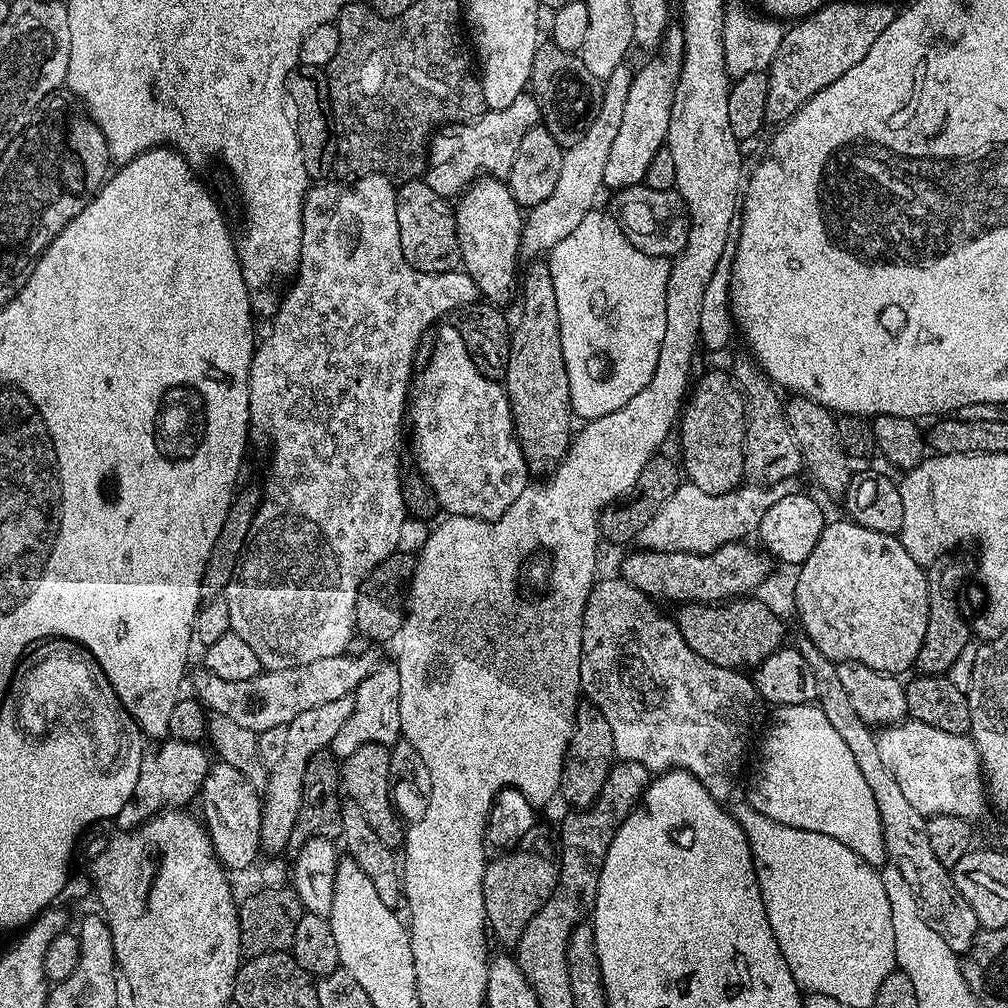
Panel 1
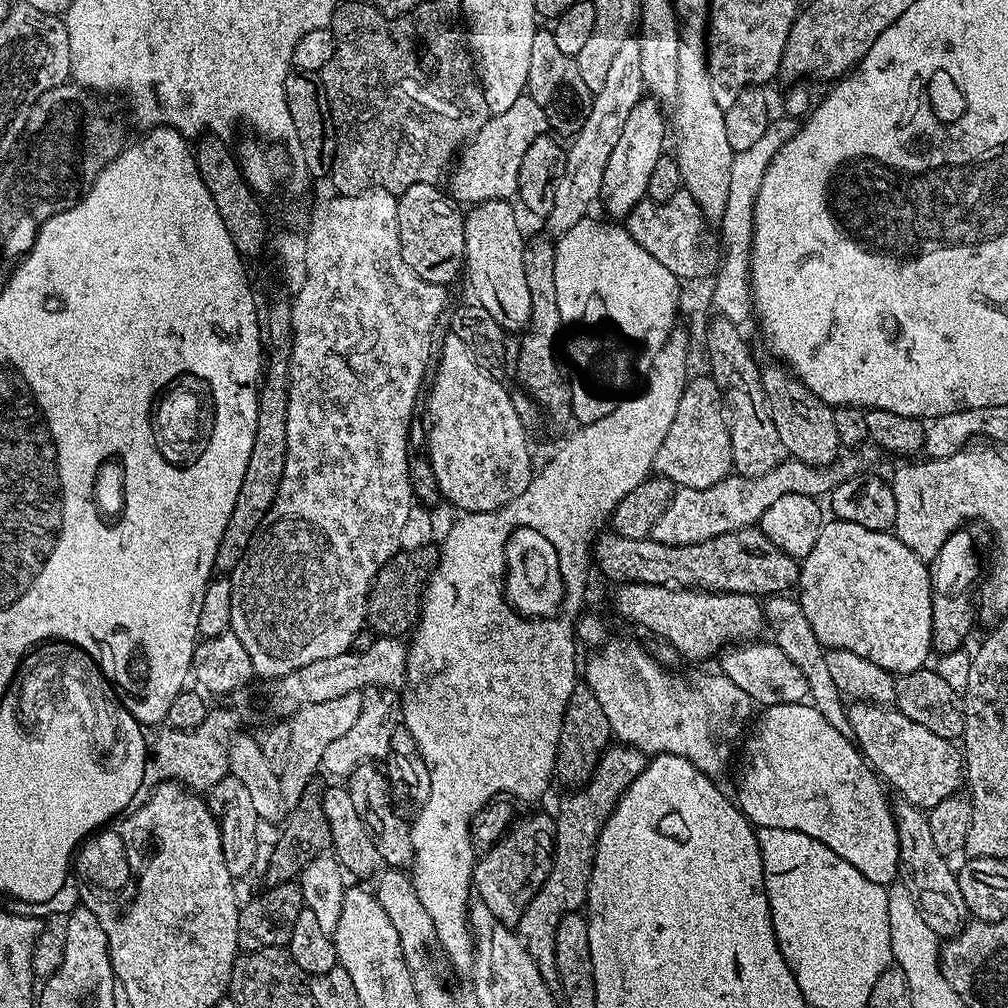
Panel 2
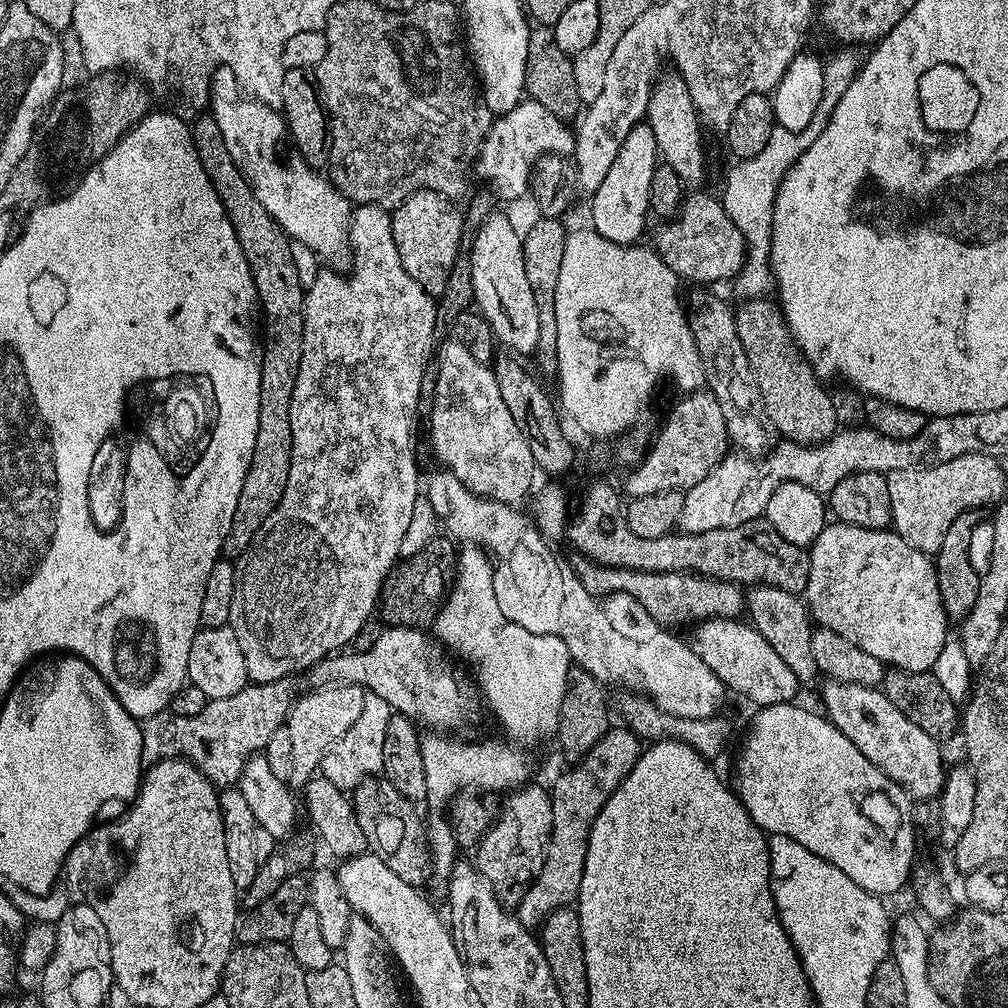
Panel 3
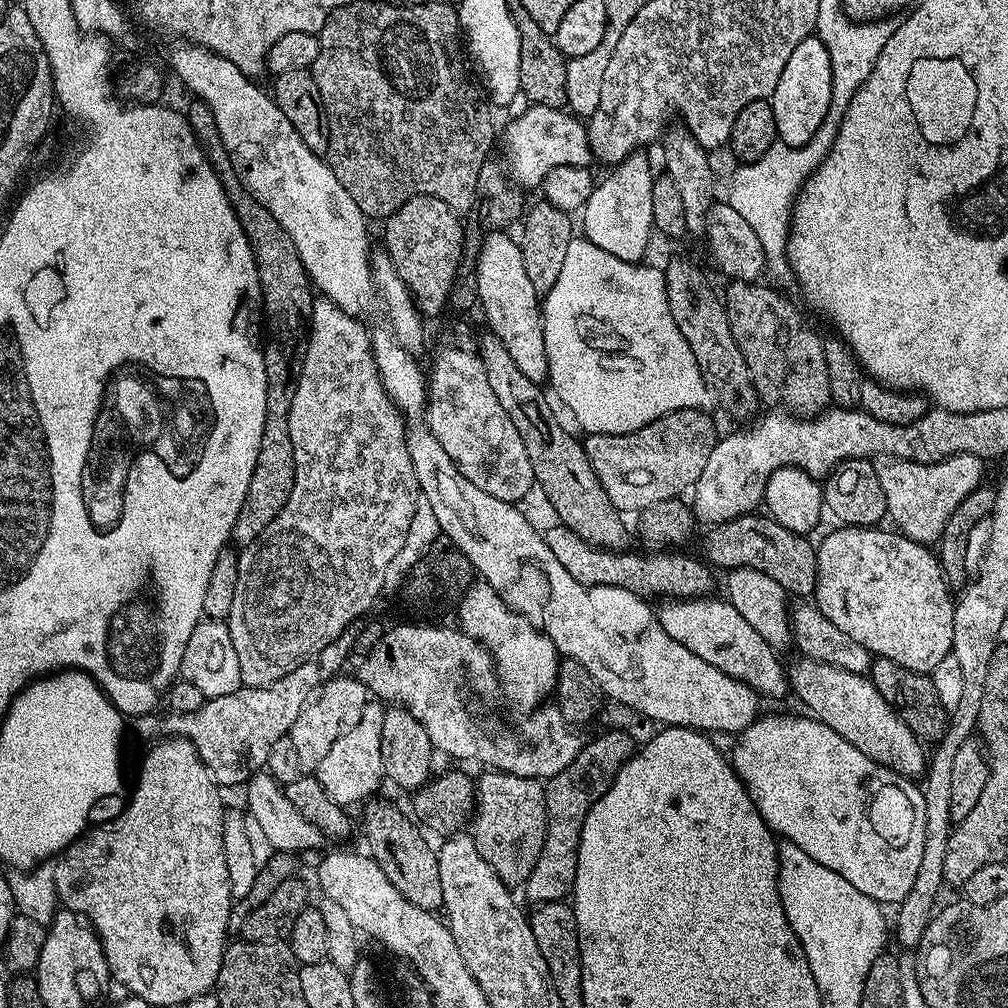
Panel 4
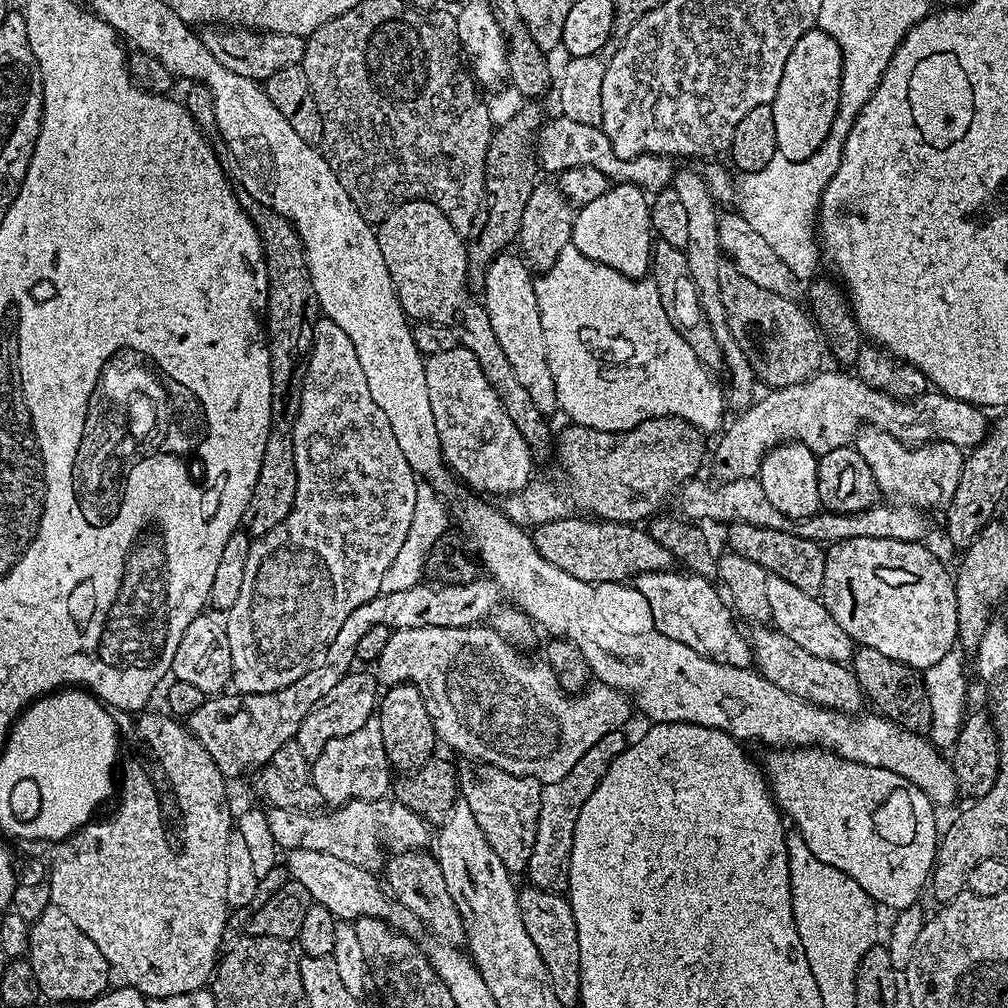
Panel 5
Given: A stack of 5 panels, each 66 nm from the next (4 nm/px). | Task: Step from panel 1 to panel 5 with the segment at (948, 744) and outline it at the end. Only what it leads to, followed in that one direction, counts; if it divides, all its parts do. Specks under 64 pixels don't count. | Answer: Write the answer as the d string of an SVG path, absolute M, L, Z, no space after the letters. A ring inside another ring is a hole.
M756 626L751 631L750 643L755 667L760 675L774 682L774 686L782 686L786 694L794 694L807 704L829 708L831 712L856 714L861 711L863 704L865 706L866 697L848 664L839 664L830 658L818 658L802 650L794 638L786 638L786 634L777 632L771 626Z

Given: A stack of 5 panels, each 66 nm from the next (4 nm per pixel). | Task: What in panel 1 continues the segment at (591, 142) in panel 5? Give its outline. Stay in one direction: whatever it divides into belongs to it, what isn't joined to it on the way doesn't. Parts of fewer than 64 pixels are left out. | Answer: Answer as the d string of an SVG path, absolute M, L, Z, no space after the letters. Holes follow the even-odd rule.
M525 91L506 108L483 112L473 121L453 125L452 133L440 132L433 138L428 152L428 168L422 178L436 194L450 200L481 175L507 177L521 134L527 128L535 127L539 120L536 99Z

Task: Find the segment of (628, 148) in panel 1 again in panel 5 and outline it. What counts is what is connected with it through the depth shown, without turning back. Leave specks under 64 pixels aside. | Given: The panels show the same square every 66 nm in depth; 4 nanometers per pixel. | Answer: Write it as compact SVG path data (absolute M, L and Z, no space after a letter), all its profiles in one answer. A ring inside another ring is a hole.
M613 183L602 198L594 198L594 202L576 212L571 244L586 254L586 258L610 266L610 270L618 270L618 274L629 276L631 280L647 277L654 245L649 203L649 197L639 186Z

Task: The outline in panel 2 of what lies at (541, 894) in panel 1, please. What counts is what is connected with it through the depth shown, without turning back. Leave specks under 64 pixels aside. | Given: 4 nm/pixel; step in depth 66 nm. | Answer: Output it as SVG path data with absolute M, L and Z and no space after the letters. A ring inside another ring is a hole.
M540 812L537 816L517 819L499 842L487 849L477 859L476 868L472 872L474 892L482 903L498 918L498 922L509 926L519 925L526 906L538 894L542 882L552 869L552 854L550 851L550 836L555 833L556 822L551 815ZM548 832L548 836L546 833Z

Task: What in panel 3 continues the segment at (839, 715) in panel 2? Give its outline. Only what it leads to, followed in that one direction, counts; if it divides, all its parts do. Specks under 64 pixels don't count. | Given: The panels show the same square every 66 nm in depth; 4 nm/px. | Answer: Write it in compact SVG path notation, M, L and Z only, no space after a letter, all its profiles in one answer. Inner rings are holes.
M765 584L749 587L746 592L746 616L752 627L758 630L758 634L762 634L762 638L766 638L766 642L774 646L778 658L782 658L782 662L786 662L786 666L794 670L801 685L808 686L812 679L817 679L816 663L810 648L814 624L810 619L807 603L797 593Z

